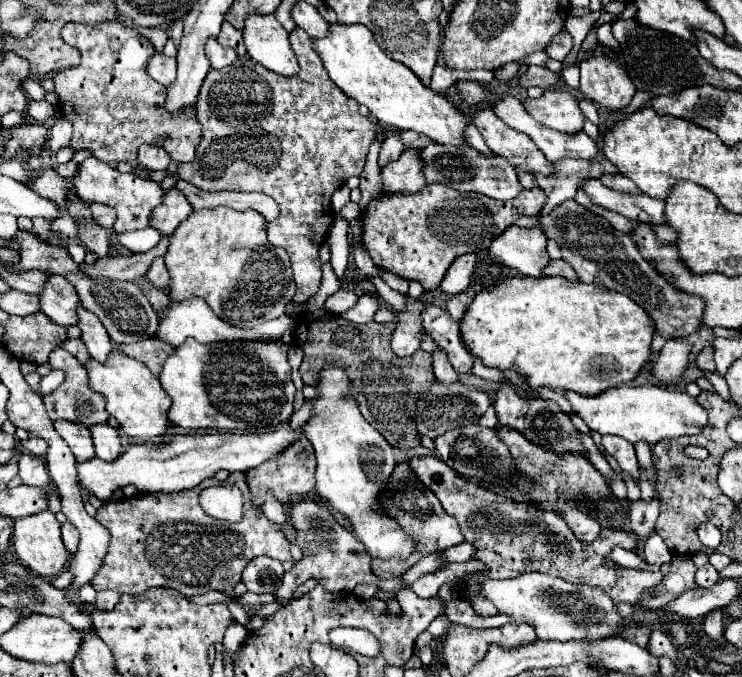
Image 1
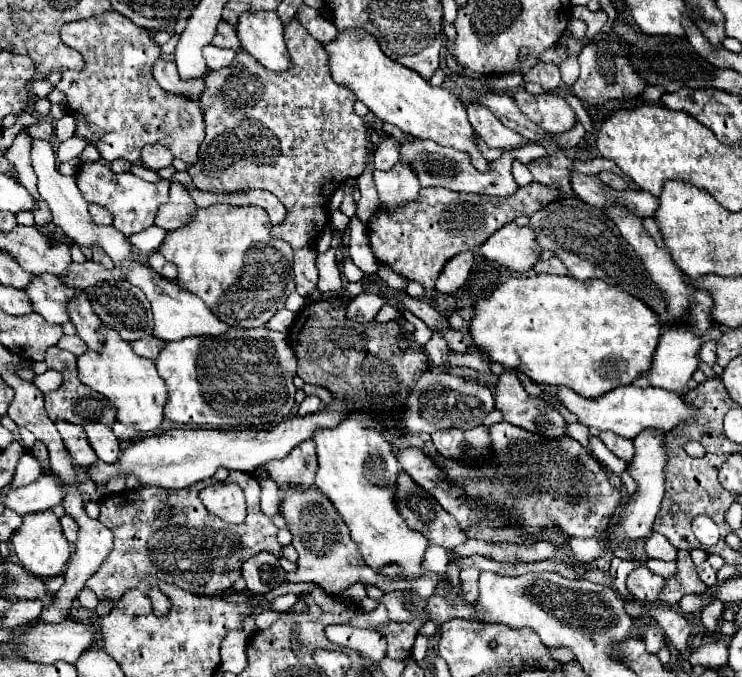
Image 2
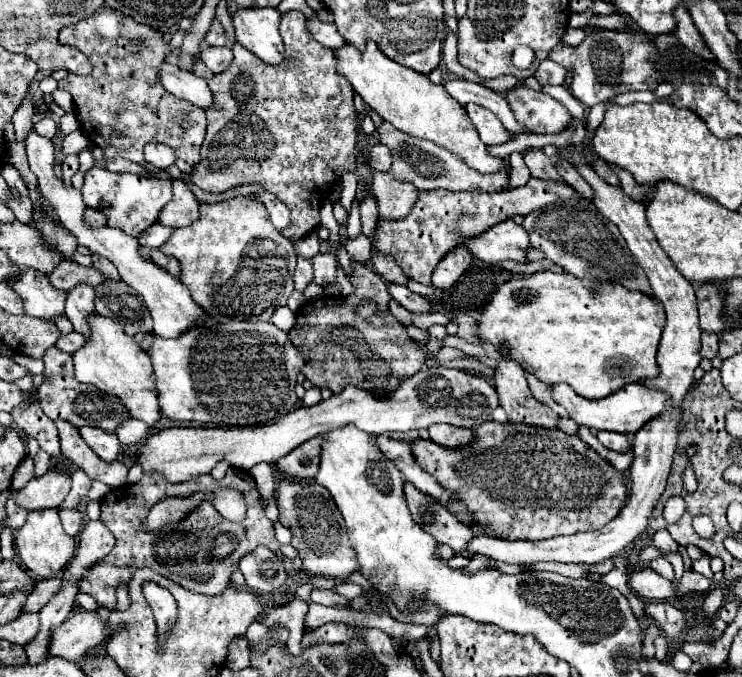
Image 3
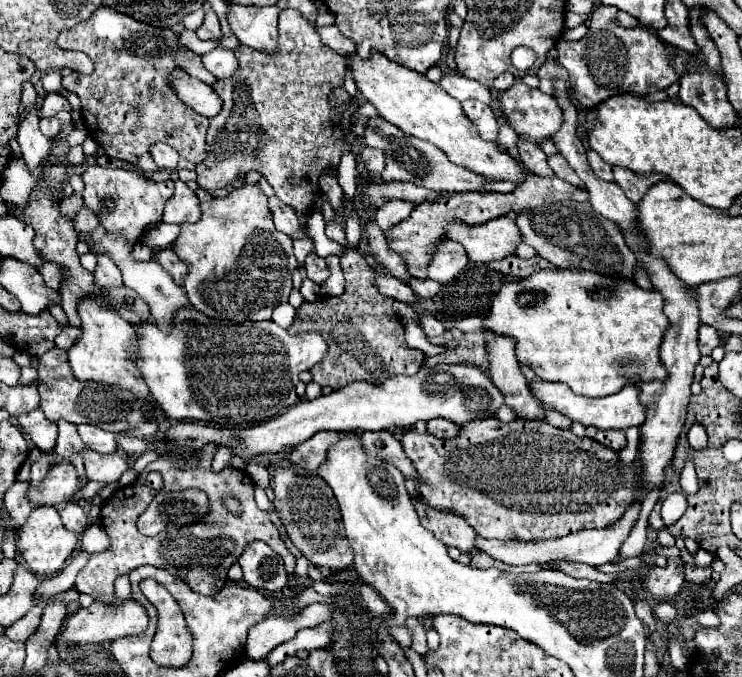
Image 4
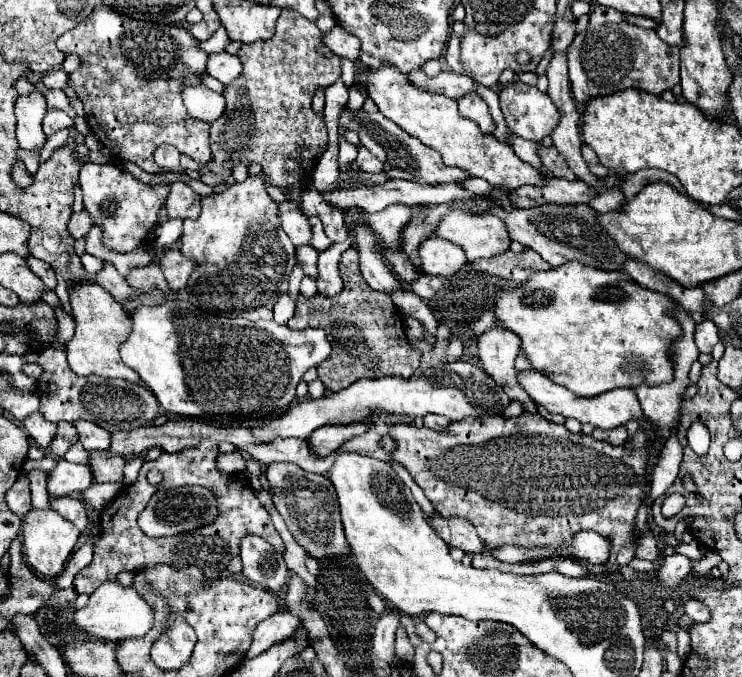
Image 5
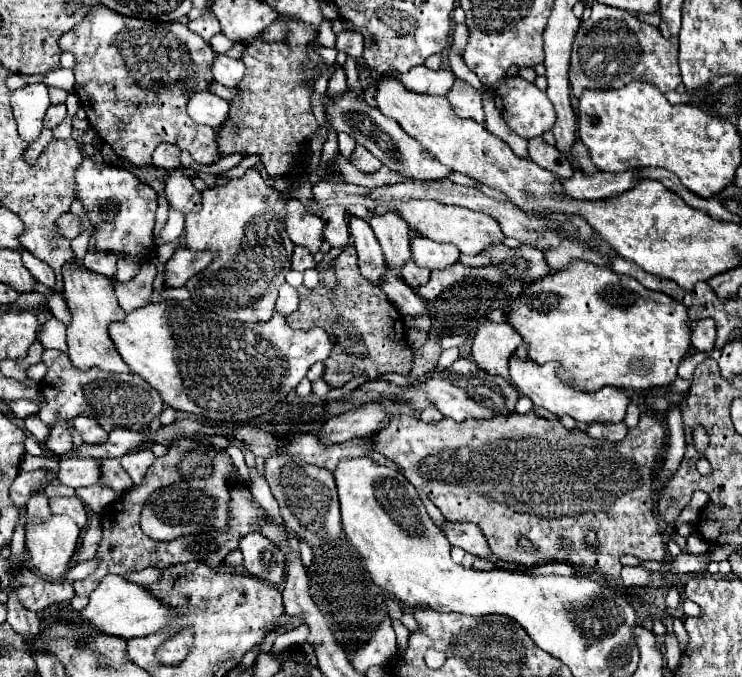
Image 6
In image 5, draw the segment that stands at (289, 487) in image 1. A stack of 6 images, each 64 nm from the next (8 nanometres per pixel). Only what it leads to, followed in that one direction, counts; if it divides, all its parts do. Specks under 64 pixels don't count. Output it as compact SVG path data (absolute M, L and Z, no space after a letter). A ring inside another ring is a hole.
M350 422L350 424L328 424L314 430L308 438L312 450L320 456L328 456L330 452L338 450L344 442L354 436L364 434L370 428L370 422Z

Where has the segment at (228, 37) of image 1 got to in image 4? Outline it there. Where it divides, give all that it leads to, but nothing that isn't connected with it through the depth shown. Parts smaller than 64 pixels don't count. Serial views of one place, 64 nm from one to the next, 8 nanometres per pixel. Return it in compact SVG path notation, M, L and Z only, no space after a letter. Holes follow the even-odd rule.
M204 2L202 8L204 8L204 14L206 14L206 16L204 16L202 26L196 28L196 36L198 36L200 40L214 40L214 38L220 38L222 32L220 32L220 22L218 22L216 12L212 10L212 6L210 6L208 2Z

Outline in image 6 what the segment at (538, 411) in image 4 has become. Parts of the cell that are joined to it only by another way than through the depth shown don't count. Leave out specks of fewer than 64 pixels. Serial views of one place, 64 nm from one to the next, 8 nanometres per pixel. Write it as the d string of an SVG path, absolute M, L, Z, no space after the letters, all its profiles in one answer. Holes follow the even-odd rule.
M484 318L474 336L472 358L482 370L508 378L508 360L520 342L522 336L508 322L492 322Z

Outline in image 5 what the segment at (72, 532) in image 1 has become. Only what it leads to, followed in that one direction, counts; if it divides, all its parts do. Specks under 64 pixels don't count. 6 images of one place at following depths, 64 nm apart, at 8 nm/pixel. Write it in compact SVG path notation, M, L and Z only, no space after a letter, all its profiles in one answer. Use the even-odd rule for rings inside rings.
M66 496L66 498L52 498L50 500L50 508L56 510L60 516L68 518L70 522L74 522L80 532L84 532L88 528L88 516L86 516L86 508L84 508L82 500L70 498L70 496Z

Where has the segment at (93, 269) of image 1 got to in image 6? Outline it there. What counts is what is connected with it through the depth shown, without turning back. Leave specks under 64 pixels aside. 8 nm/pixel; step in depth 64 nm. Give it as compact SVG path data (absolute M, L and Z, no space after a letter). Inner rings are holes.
M22 248L20 252L22 252L22 262L24 262L24 266L28 268L28 272L30 272L38 282L42 282L44 286L54 288L54 272L52 272L52 268L50 268L46 262L38 260L34 254L30 254L28 250Z

